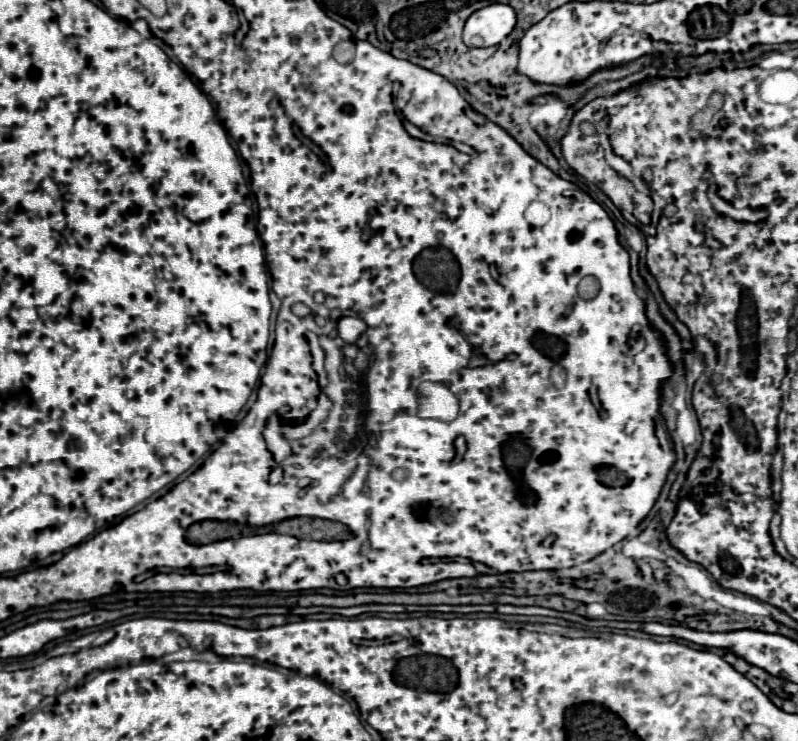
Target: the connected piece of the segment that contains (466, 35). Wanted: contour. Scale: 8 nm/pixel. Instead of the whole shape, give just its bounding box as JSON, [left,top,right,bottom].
[463,4,517,48]

